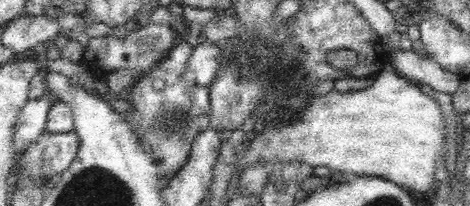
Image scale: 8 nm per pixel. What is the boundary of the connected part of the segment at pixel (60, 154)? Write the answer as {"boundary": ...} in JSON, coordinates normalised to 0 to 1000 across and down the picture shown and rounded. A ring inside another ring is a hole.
{"boundary":[[[94,631],[34,782],[36,917],[51,917],[60,888],[81,898],[140,830],[166,743],[168,704],[157,631],[132,646]]]}

